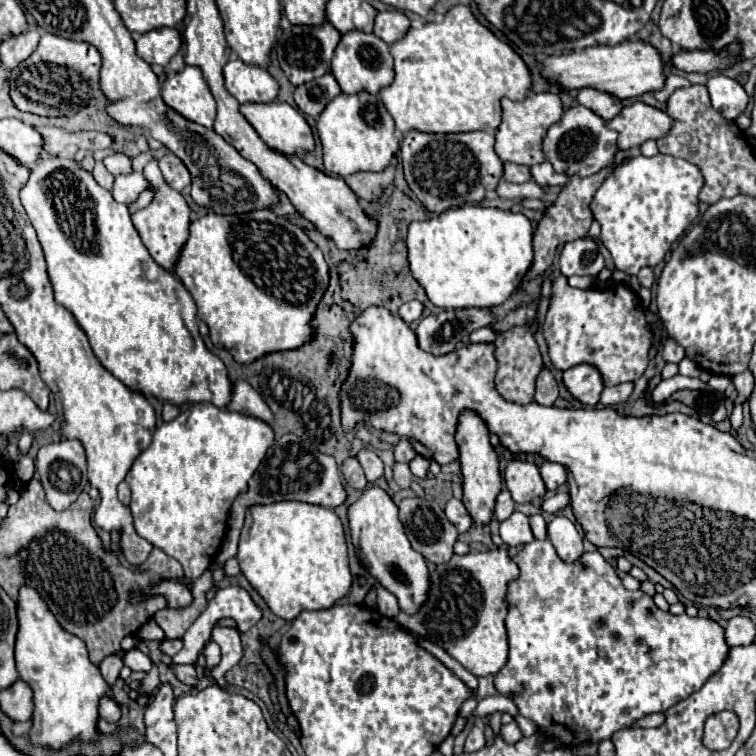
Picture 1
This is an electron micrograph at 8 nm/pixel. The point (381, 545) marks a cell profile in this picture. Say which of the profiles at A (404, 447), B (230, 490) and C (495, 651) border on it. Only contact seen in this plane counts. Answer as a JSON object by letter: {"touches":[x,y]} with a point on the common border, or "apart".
{"A":"apart","B":"apart","C":{"touches":[424,602]}}

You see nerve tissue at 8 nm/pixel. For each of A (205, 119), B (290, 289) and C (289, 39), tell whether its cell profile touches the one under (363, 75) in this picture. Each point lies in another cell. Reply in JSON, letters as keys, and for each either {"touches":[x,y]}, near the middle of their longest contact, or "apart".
{"A":"apart","B":"apart","C":{"touches":[333,53]}}

